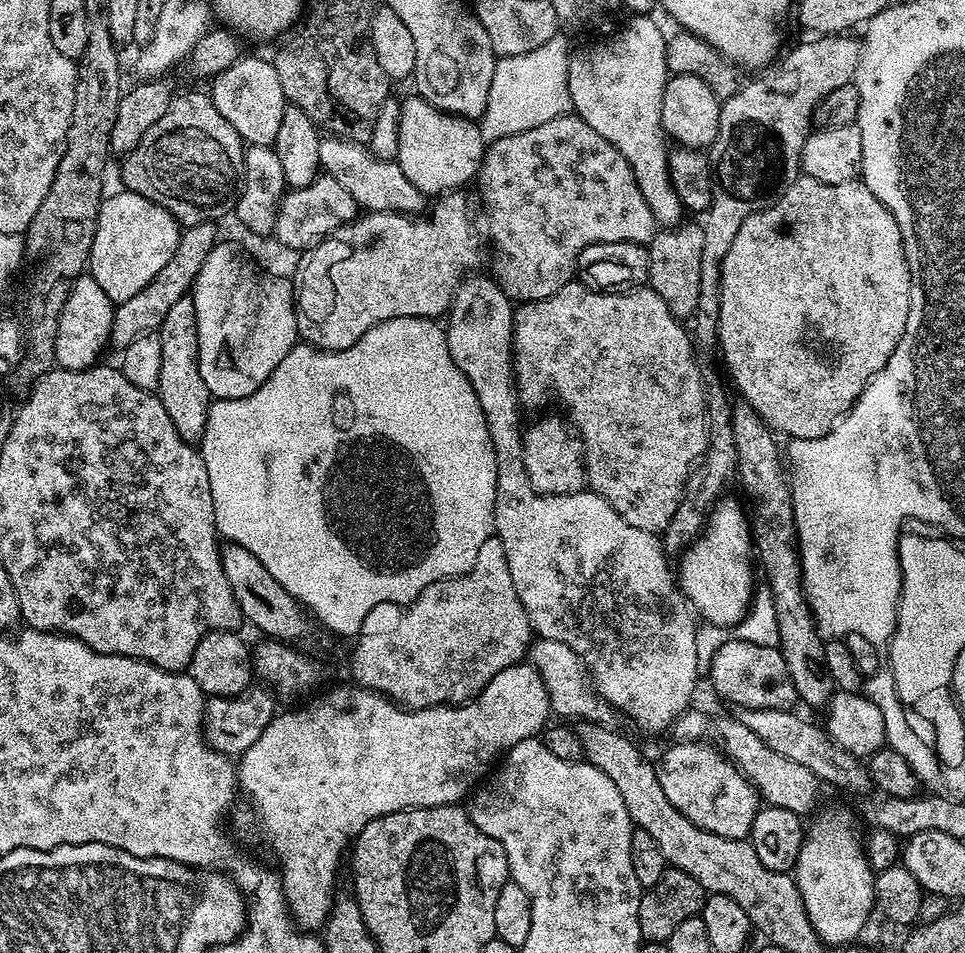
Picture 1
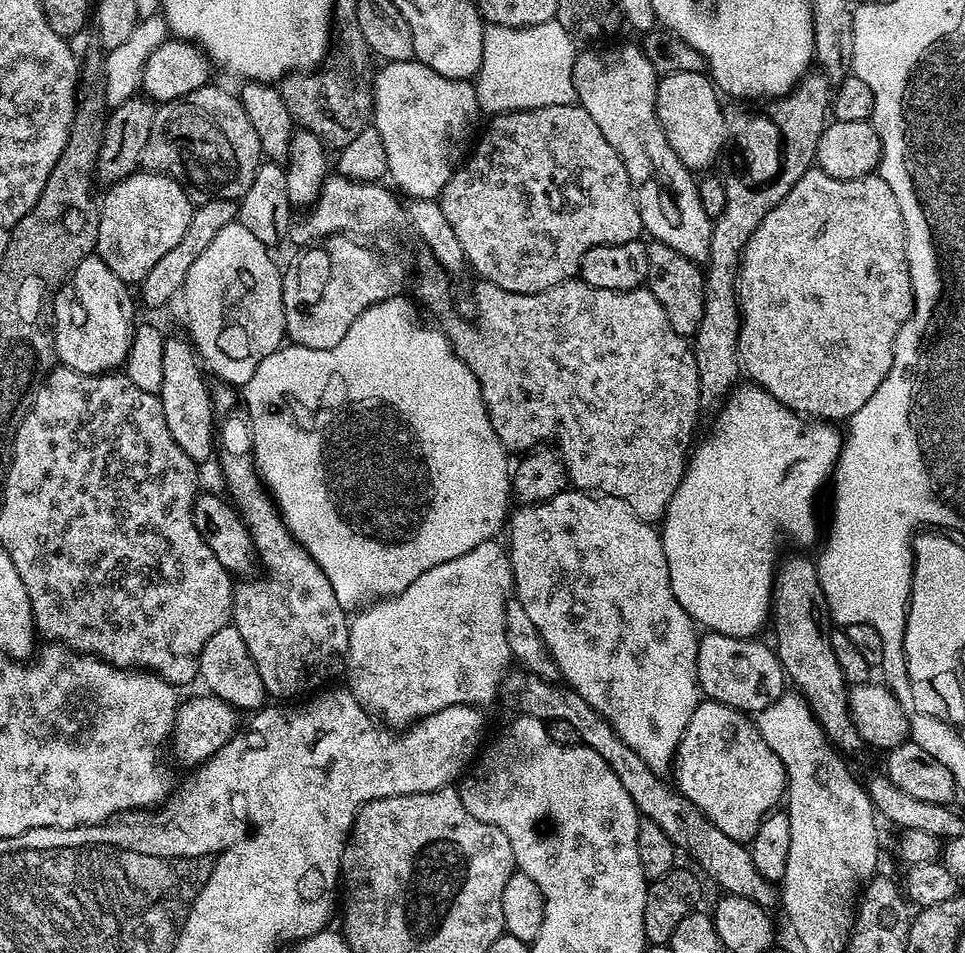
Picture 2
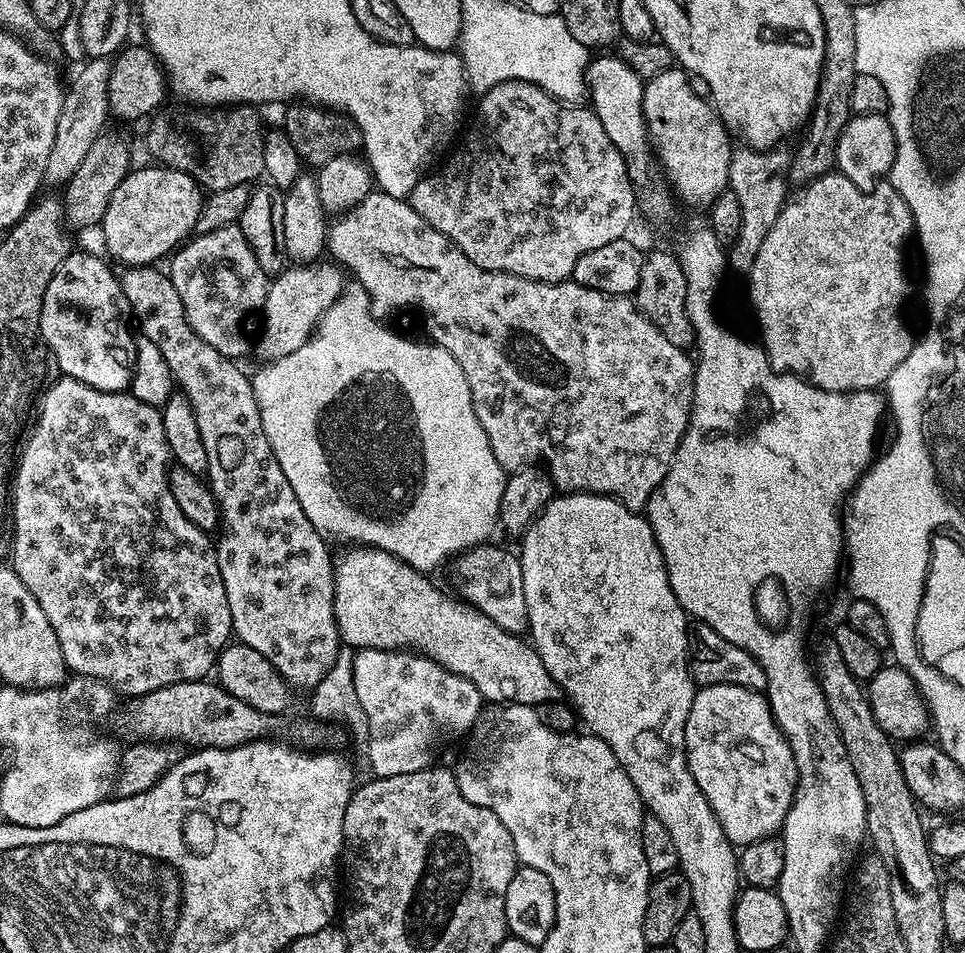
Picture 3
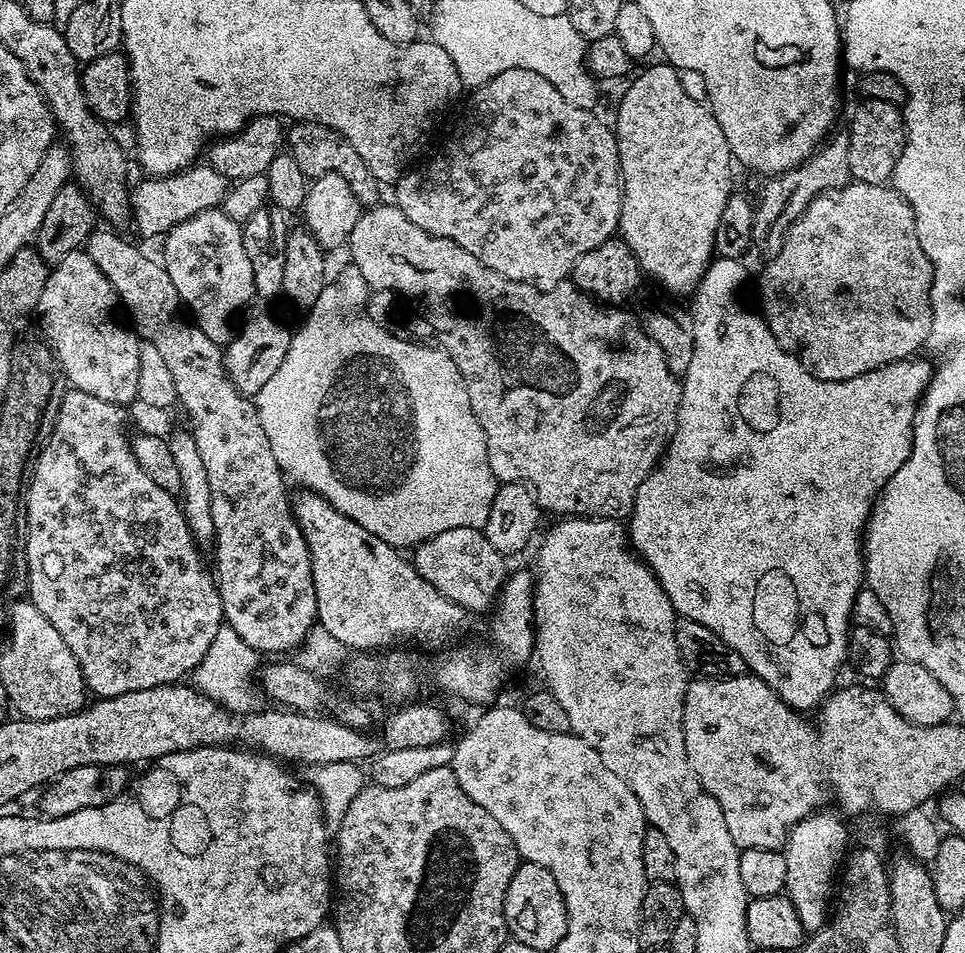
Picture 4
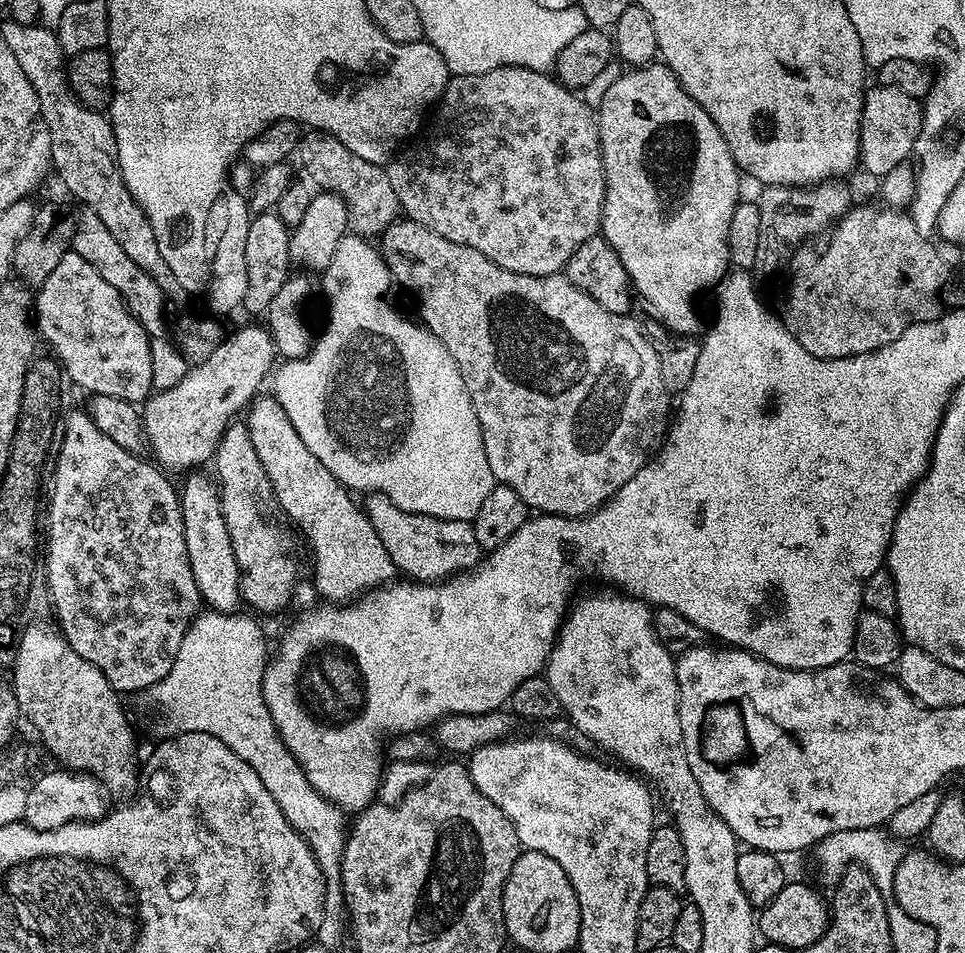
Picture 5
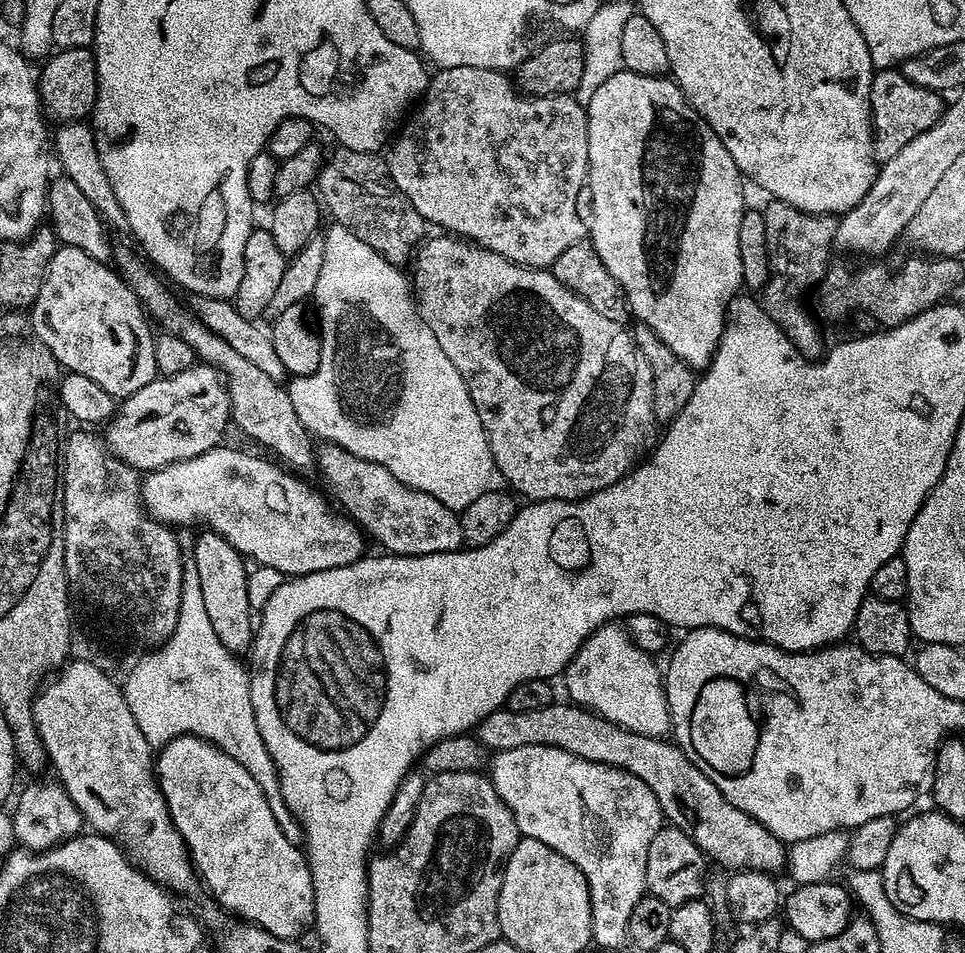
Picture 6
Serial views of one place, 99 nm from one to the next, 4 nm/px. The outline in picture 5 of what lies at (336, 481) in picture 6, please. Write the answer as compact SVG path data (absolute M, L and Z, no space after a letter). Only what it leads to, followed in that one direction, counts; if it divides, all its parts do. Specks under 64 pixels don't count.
M379 494L369 495L367 500L368 520L374 526L378 538L382 538L382 546L386 546L386 554L390 554L394 566L408 575L405 577L416 582L443 582L475 569L480 563L482 549L478 538L474 538L474 530L469 521L413 516L394 506L388 496Z

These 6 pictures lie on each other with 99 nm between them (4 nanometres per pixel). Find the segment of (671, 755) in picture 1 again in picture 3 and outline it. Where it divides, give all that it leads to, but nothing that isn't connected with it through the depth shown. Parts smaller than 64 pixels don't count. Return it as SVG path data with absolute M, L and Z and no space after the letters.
M705 684L697 691L686 718L684 753L688 755L688 769L714 810L726 838L734 846L765 840L783 829L784 819L796 793L794 754L772 719L768 701L759 692L752 692L737 684Z

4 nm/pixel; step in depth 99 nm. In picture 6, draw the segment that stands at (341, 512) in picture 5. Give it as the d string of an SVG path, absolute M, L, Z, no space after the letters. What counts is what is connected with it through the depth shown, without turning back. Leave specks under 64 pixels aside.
M117 247L114 252L114 267L126 282L126 286L130 286L130 290L134 290L149 321L157 329L182 338L182 342L186 342L186 346L195 350L197 357L203 363L218 369L226 377L228 393L232 402L231 423L235 427L237 424L254 443L269 448L269 450L264 450L271 453L281 465L292 470L308 468L311 464L313 467L314 448L312 452L312 443L314 442L308 431L302 426L298 414L294 414L293 393L289 389L287 392L286 389L280 388L284 387L281 381L270 378L265 372L258 370L258 366L253 366L246 358L242 358L242 354L238 354L238 350L234 350L226 342L226 338L218 338L218 334L211 332L200 319L192 315L182 300L179 300L171 292L173 289L153 271L149 261L143 255L135 256L130 249Z

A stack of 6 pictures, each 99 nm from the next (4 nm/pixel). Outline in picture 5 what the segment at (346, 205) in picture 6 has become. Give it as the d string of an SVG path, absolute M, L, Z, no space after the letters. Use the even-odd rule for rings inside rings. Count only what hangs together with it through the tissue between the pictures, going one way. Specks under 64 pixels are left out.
M319 130L309 131L301 139L298 160L304 163L305 174L312 176L311 183L317 189L335 192L348 203L348 222L355 226L355 235L379 237L381 226L396 223L401 215L400 203L394 194L394 186L390 186L387 171L381 165L358 158L358 154L346 150L346 146L342 146L342 142L338 142L333 136L325 136ZM356 224L360 225L356 228Z

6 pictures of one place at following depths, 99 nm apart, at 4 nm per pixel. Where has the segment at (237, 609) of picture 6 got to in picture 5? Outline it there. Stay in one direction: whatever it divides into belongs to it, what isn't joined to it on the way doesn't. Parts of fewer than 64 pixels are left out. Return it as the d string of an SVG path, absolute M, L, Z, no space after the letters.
M196 470L185 475L184 489L179 489L182 534L186 538L186 554L190 558L190 570L200 591L200 599L213 612L235 613L242 604L240 571L230 542L230 530L226 530L226 518L222 518L220 490L211 475L203 476Z

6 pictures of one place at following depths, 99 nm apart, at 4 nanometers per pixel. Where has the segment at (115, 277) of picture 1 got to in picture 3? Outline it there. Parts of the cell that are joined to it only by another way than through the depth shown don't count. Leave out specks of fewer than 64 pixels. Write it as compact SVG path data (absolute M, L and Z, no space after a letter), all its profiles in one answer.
M160 164L137 167L114 190L100 223L109 252L125 267L147 267L183 245L196 229L204 194L184 171Z

